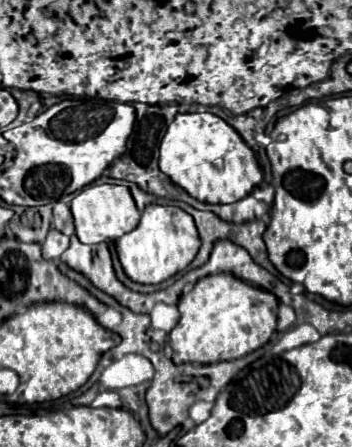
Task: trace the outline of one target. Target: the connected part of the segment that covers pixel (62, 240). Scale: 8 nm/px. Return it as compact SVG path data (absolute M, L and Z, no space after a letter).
M51 227L47 233L47 239L43 241L43 259L57 261L59 255L67 249L67 245L69 245L69 237L57 231L55 227Z

